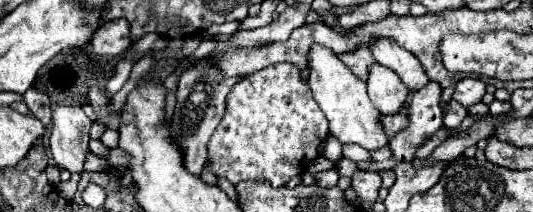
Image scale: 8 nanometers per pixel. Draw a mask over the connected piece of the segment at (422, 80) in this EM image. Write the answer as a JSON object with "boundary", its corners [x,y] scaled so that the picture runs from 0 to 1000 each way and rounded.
{"boundary":[[[735,179],[698,189],[694,198],[694,245],[698,245],[702,283],[709,283],[713,302],[735,321],[773,434],[788,425],[795,396],[803,396],[807,368],[799,358],[788,283],[773,245],[747,217]]]}

